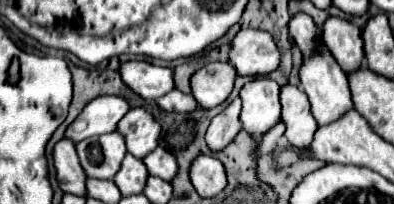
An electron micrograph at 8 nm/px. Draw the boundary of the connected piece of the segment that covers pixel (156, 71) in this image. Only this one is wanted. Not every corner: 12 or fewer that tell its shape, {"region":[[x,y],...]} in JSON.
{"region":[[125,62],[123,82],[145,100],[175,90],[173,70]]}

